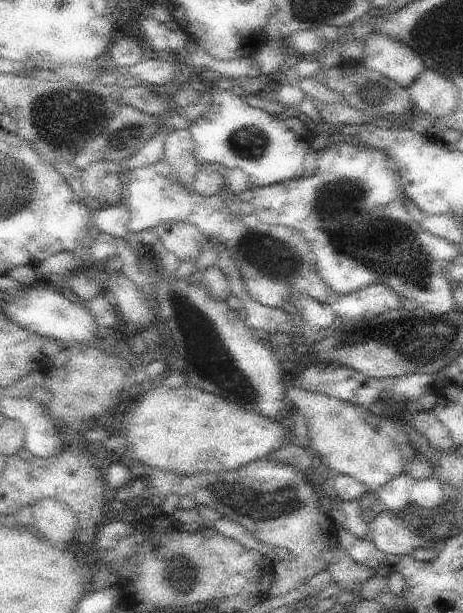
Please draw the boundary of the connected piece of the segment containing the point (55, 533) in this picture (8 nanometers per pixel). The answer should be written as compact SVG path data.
M49 497L37 501L31 507L34 524L47 541L55 544L68 544L76 536L78 529L77 515L62 500Z

